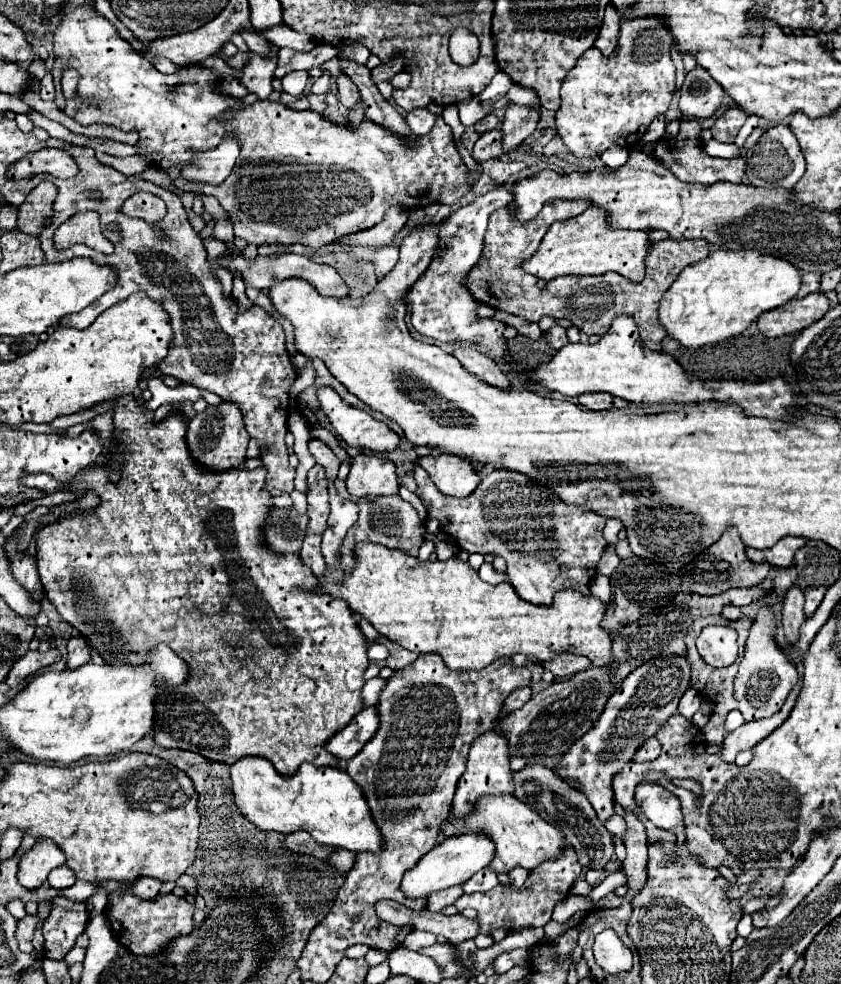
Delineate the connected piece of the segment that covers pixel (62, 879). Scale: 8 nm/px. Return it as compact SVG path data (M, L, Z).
M64 865L64 867L58 867L54 869L50 875L48 875L48 883L54 887L54 889L62 889L62 887L70 887L74 885L74 873Z

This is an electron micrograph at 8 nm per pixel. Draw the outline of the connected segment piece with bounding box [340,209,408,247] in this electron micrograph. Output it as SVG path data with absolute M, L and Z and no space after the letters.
M390 209L386 213L386 217L378 225L344 236L340 241L342 241L342 244L349 246L363 245L380 247L382 245L390 245L392 239L402 231L406 219L408 219L408 211Z

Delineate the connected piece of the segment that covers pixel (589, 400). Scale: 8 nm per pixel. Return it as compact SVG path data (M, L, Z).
M584 393L578 397L578 403L584 405L586 409L592 409L592 411L604 411L604 409L612 409L612 395L608 395L608 393Z

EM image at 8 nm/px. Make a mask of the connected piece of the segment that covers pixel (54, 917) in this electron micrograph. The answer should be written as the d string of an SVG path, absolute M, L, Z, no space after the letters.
M64 897L52 899L52 911L44 921L44 955L48 959L60 961L74 947L76 937L84 933L90 921L84 903L74 903Z

